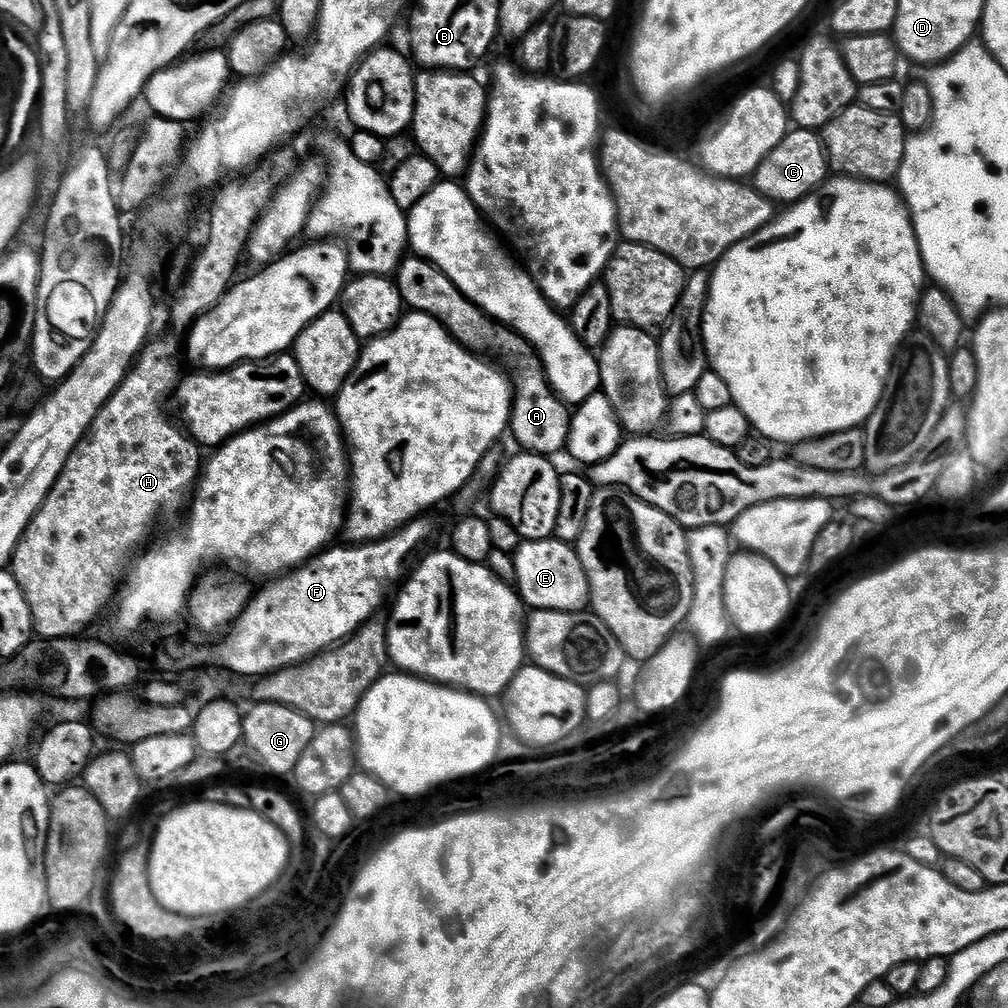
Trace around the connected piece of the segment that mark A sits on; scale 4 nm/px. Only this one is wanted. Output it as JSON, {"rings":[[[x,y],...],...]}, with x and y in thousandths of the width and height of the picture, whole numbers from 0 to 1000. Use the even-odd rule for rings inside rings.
{"rings":[[[408,254],[398,258],[397,265],[391,271],[391,281],[398,299],[408,309],[422,310],[432,315],[465,349],[495,362],[508,384],[506,433],[520,443],[517,445],[521,449],[545,454],[559,449],[565,435],[567,409],[564,402],[548,388],[544,370],[540,368],[536,352],[528,345],[526,338],[515,333],[509,325],[492,320],[469,298],[462,297],[458,288],[454,288],[442,272],[433,267],[432,261],[425,259],[424,262]]]}

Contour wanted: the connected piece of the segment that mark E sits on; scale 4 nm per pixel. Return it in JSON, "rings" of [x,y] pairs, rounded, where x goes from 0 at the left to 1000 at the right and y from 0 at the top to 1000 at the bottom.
{"rings":[[[522,536],[510,549],[512,554],[512,578],[514,590],[525,604],[573,607],[584,602],[583,574],[577,565],[574,547],[557,536]]]}

